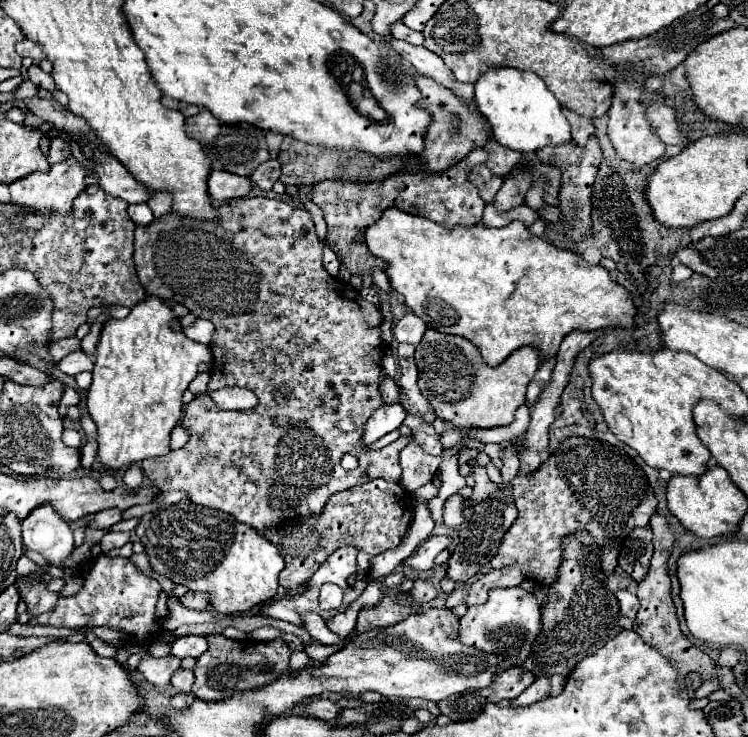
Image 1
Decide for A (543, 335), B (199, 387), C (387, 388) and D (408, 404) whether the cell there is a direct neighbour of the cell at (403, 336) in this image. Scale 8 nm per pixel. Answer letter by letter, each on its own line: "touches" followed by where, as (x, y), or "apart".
A: touches (420, 318)
B: apart
C: apart
D: touches (408, 343)

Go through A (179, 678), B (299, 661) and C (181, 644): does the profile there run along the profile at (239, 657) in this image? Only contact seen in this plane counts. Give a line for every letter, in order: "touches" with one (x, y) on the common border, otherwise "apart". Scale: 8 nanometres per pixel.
A: touches (193, 680)
B: touches (289, 661)
C: touches (205, 650)

